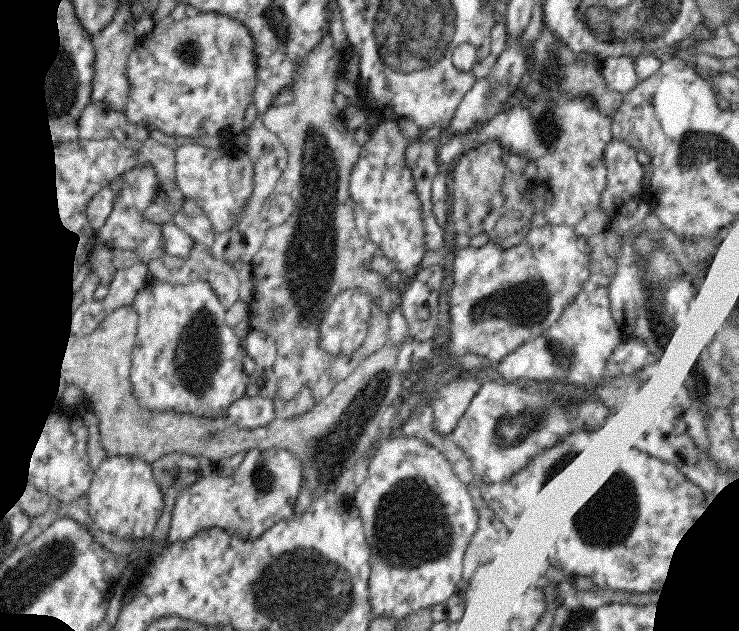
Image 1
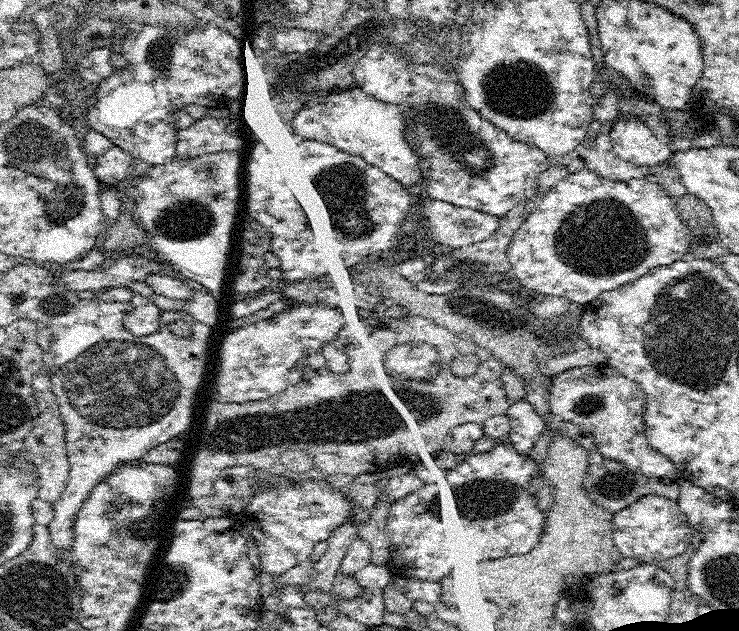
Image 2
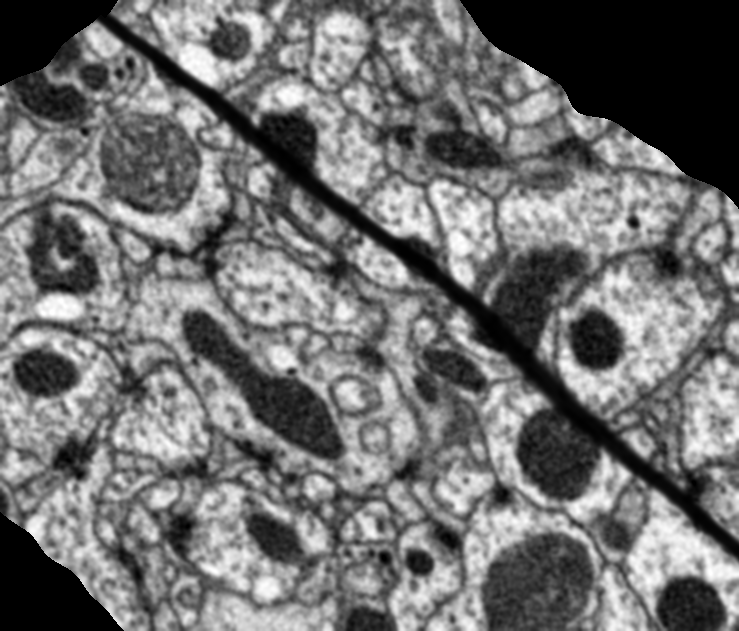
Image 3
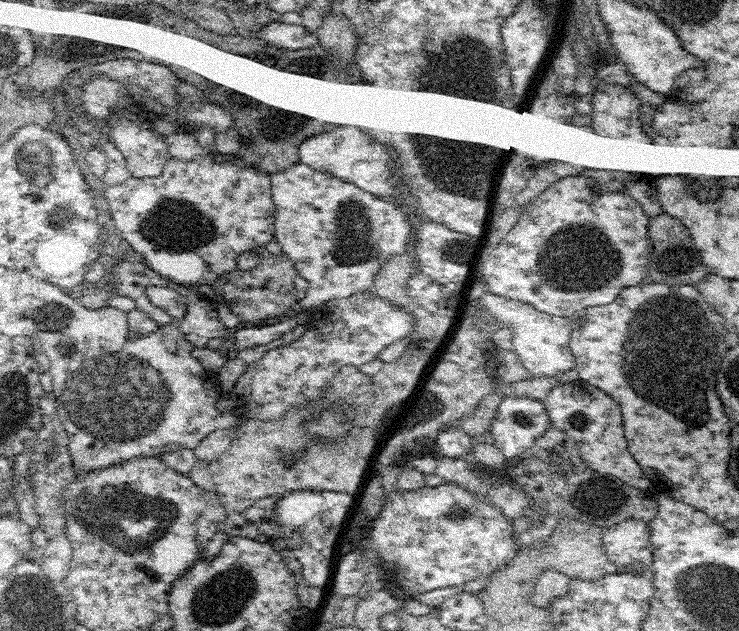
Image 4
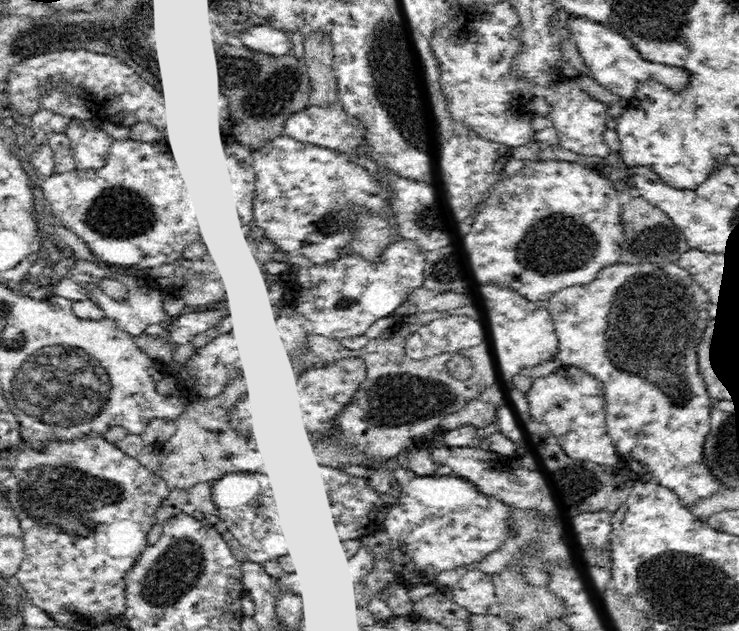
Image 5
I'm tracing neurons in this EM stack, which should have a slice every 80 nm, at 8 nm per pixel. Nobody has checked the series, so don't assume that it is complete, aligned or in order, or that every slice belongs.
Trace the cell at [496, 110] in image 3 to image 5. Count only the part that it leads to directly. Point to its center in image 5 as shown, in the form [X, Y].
[267, 39]

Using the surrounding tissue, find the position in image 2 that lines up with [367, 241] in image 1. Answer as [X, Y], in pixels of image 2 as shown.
[306, 369]

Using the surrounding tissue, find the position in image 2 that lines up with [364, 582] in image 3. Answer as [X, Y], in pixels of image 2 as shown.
[572, 461]

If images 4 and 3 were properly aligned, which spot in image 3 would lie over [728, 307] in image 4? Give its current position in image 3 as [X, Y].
[608, 603]

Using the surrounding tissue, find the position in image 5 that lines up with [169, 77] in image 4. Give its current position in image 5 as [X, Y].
[114, 65]

